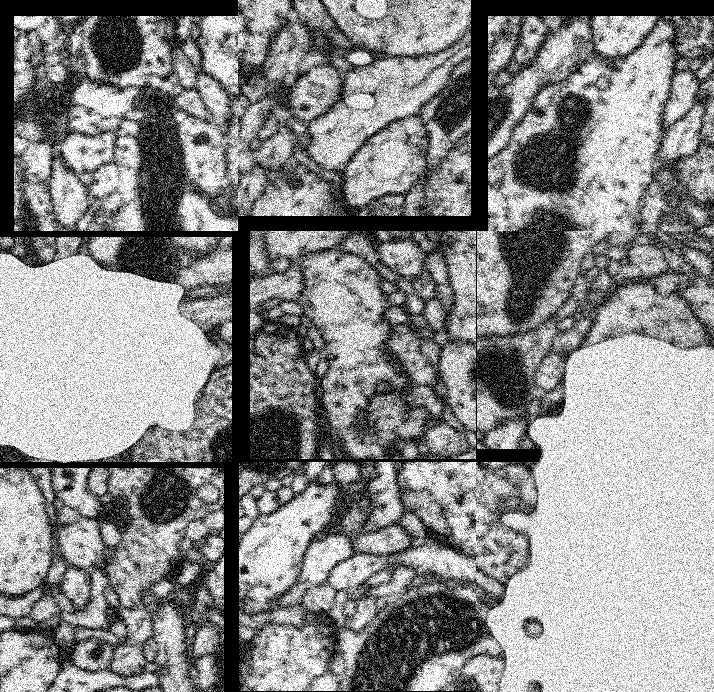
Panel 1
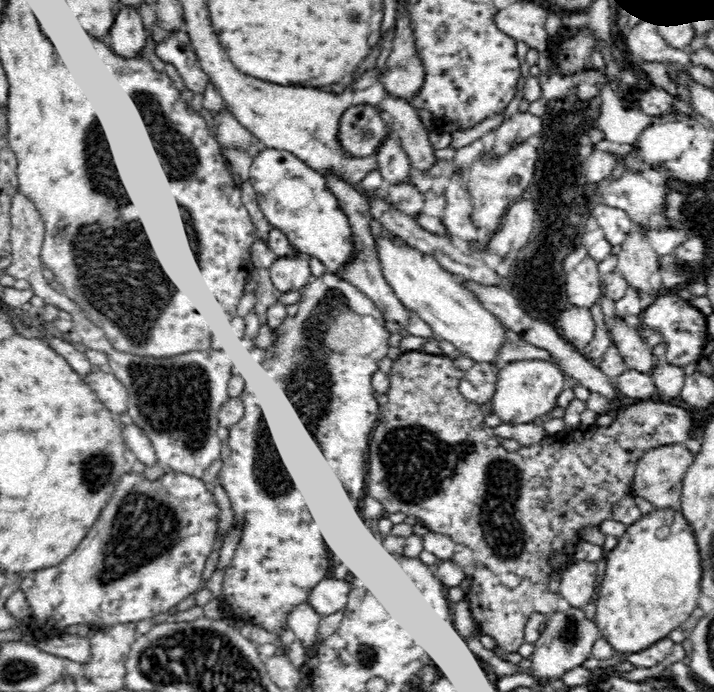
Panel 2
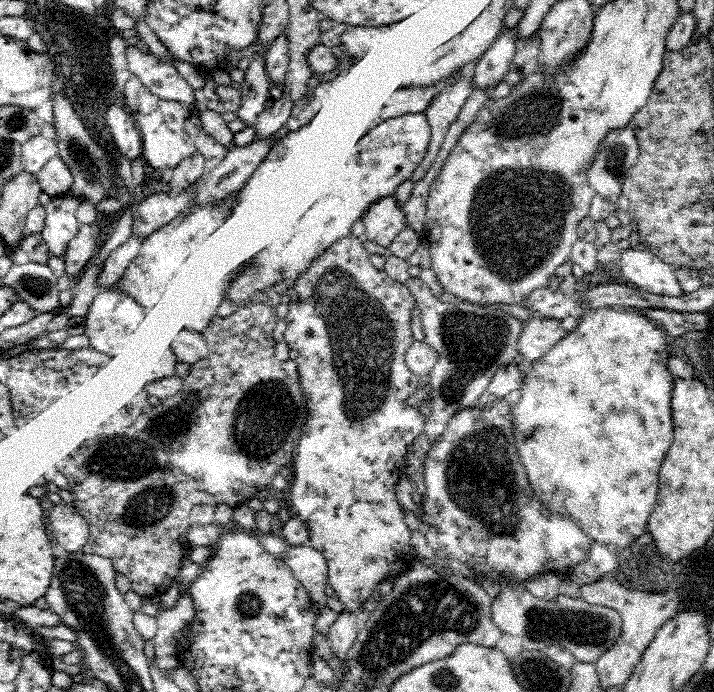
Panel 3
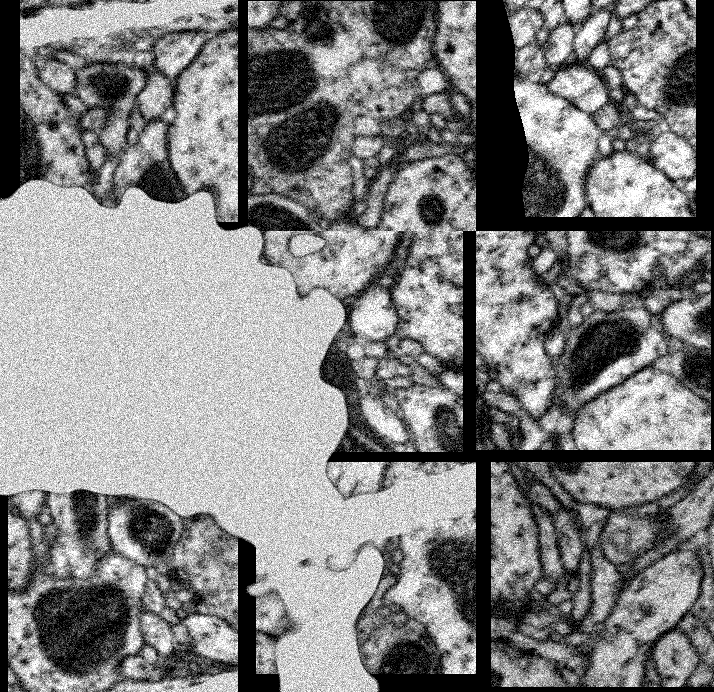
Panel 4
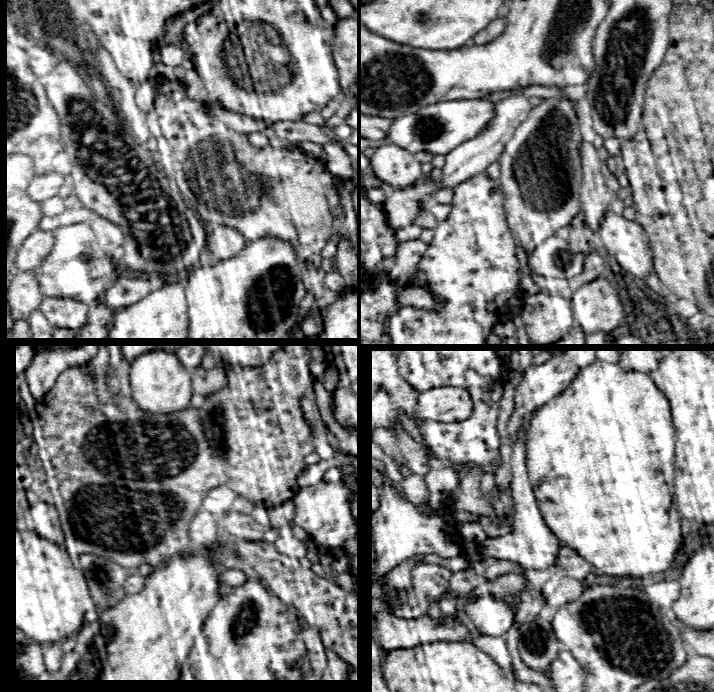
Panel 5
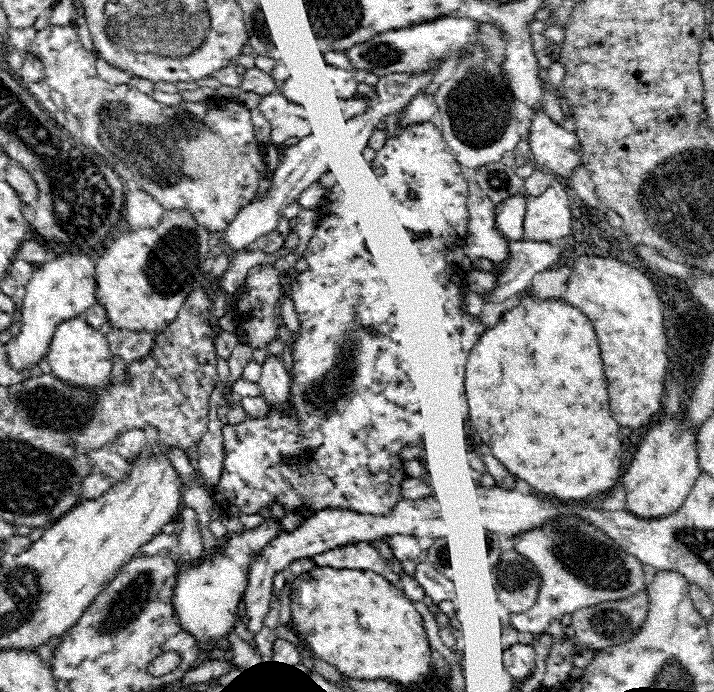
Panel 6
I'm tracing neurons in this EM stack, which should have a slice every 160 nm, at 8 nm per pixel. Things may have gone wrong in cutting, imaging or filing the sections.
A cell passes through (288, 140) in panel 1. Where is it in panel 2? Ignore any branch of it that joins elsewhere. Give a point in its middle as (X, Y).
(394, 164)

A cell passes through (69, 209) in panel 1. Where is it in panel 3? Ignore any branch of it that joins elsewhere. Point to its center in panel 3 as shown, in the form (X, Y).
(22, 193)

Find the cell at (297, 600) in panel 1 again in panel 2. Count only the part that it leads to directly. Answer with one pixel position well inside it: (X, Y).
(328, 596)

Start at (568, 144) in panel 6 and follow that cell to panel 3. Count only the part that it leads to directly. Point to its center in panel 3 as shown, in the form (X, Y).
(646, 271)

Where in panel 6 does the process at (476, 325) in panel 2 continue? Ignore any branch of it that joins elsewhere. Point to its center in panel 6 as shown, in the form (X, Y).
(65, 287)

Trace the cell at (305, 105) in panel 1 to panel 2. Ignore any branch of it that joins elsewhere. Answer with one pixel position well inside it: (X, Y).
(361, 130)

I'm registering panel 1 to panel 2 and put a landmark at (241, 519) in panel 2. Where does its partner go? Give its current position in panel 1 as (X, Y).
(407, 478)

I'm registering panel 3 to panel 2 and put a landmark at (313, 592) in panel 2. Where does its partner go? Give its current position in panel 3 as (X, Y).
(317, 538)

